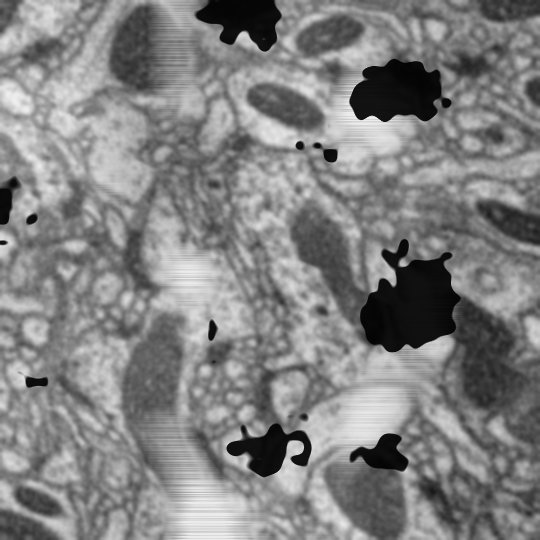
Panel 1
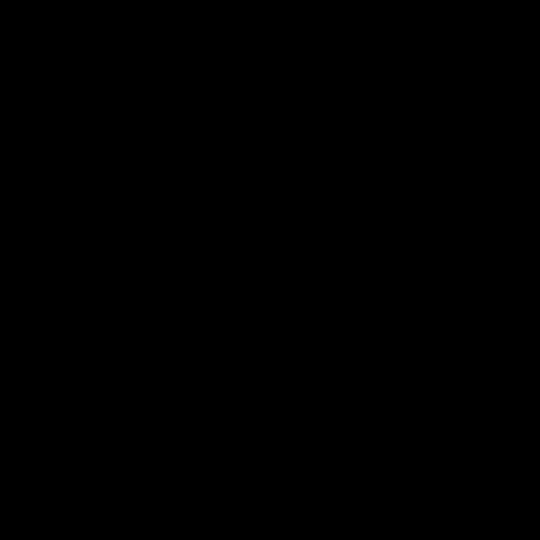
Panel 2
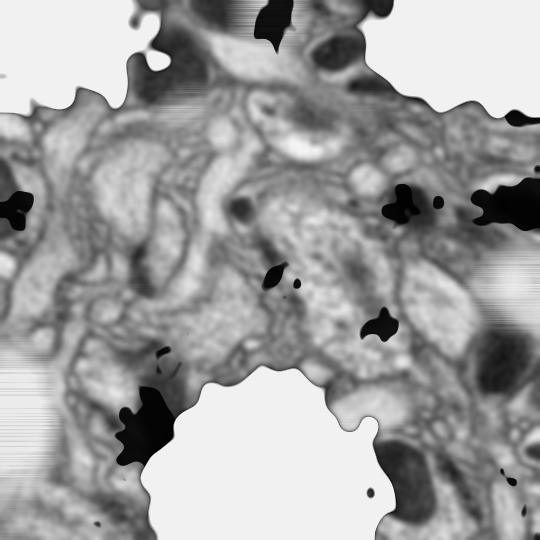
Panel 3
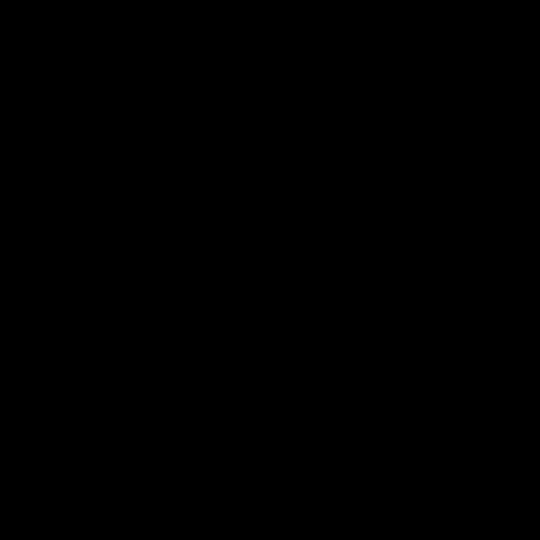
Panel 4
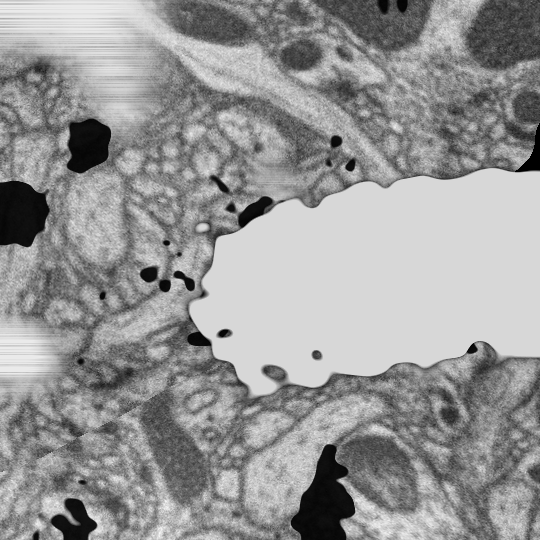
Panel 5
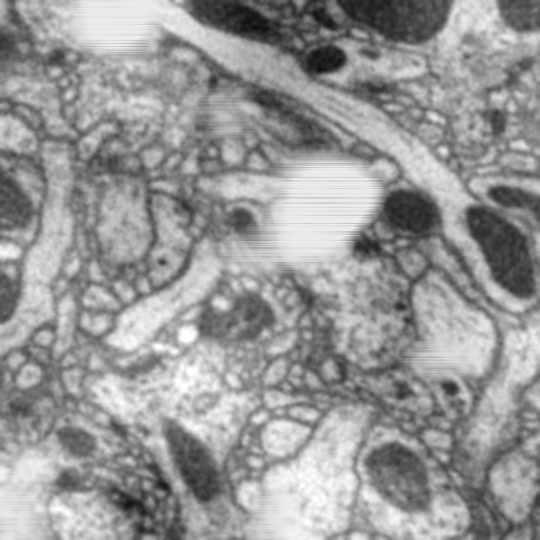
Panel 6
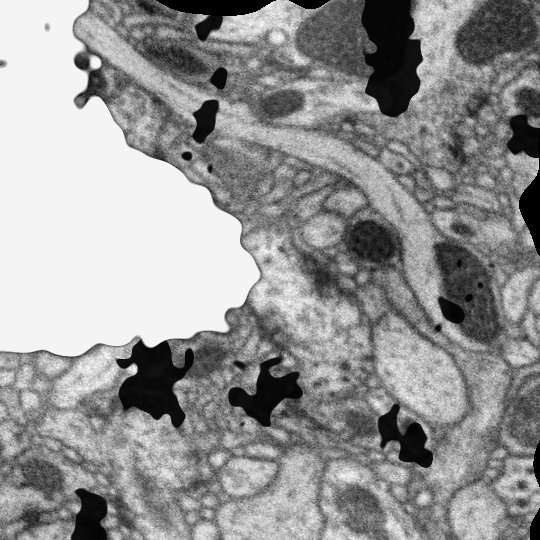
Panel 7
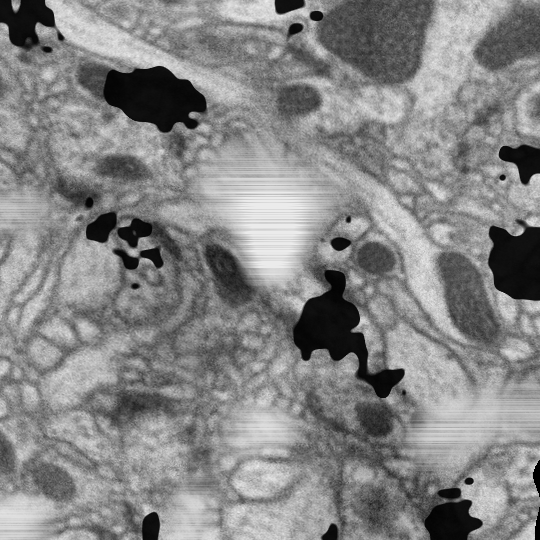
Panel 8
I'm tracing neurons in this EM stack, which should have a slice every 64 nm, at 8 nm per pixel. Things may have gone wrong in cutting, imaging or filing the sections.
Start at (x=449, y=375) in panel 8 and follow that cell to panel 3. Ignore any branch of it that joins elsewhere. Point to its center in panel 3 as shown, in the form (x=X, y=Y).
(x=439, y=307)

